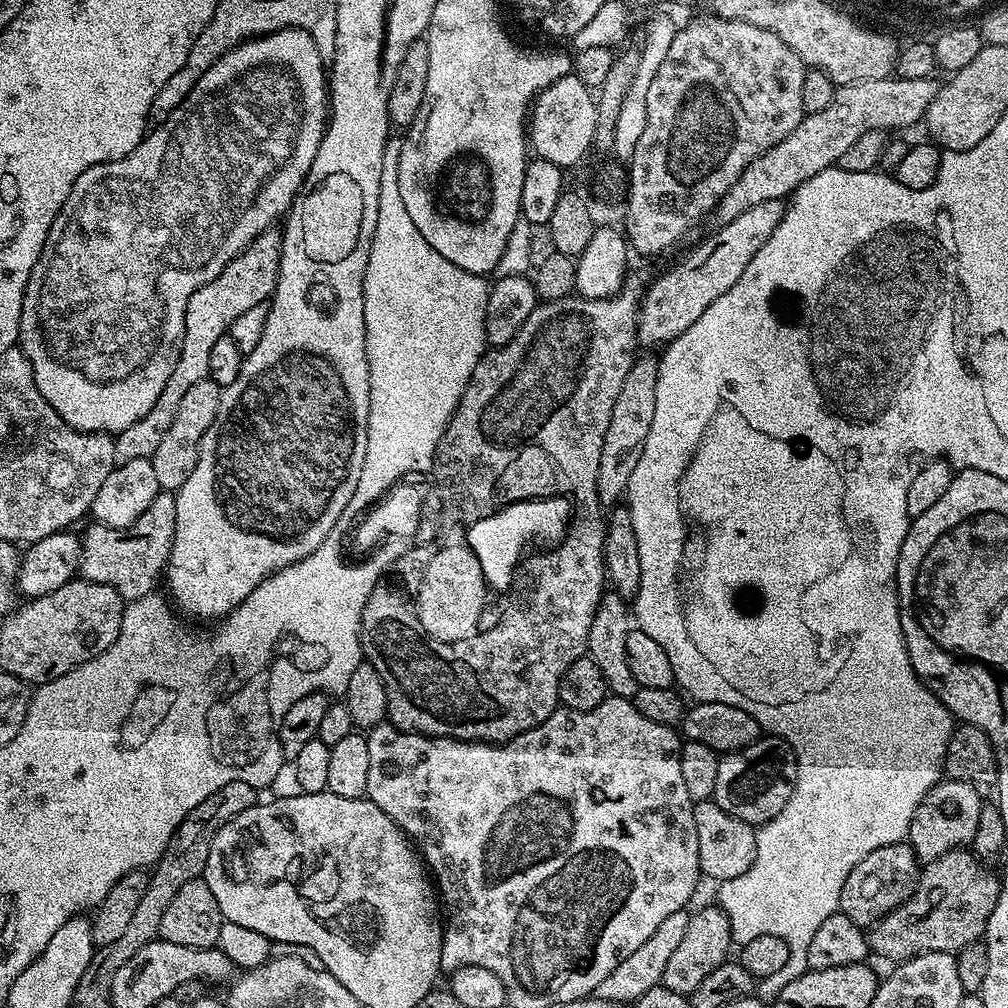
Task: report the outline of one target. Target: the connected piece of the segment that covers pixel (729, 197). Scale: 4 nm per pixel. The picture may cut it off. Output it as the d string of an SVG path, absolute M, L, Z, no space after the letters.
M935 79L926 80L867 80L853 84L841 84L837 87L830 106L817 112L807 113L804 121L782 142L778 142L766 154L754 158L742 170L738 182L726 190L726 194L716 203L714 209L717 225L729 224L738 214L746 214L753 206L762 206L762 202L784 200L791 197L802 182L814 178L822 170L839 165L842 154L870 130L891 133L892 128L908 128L923 121L930 102L934 102L938 89Z

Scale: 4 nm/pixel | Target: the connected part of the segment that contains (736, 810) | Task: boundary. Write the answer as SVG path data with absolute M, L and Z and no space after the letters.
M764 734L750 746L720 756L718 782L714 785L712 799L722 806L722 810L726 810L726 814L734 814L734 818L742 818L742 822L759 826L770 822L770 818L786 806L794 785L794 750L782 737Z

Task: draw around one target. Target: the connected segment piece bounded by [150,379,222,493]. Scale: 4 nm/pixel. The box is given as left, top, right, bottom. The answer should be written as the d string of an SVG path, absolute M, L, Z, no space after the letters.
M207 379L194 382L194 386L190 386L190 391L182 397L182 402L178 405L178 414L174 414L170 430L166 430L166 438L162 438L158 450L154 450L154 454L150 457L161 490L175 493L184 485L186 478L190 478L198 462L202 438L216 420L221 391L213 380Z

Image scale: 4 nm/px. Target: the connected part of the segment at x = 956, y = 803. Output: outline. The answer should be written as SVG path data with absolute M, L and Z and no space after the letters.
M944 778L926 793L918 810L914 810L906 841L914 850L917 860L937 860L942 858L942 854L971 845L974 830L978 830L978 814L982 803L980 792L981 789L970 782Z

